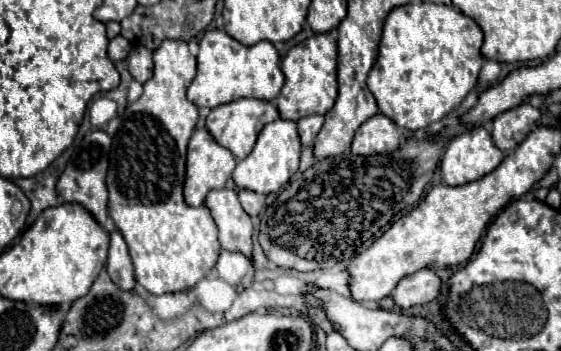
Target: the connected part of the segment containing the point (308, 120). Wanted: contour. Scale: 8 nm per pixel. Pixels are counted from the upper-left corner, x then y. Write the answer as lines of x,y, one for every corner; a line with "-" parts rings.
318,114
298,120
298,134
300,134
302,146
310,146
314,142
314,138
320,132
322,124
324,124
324,116
318,116

